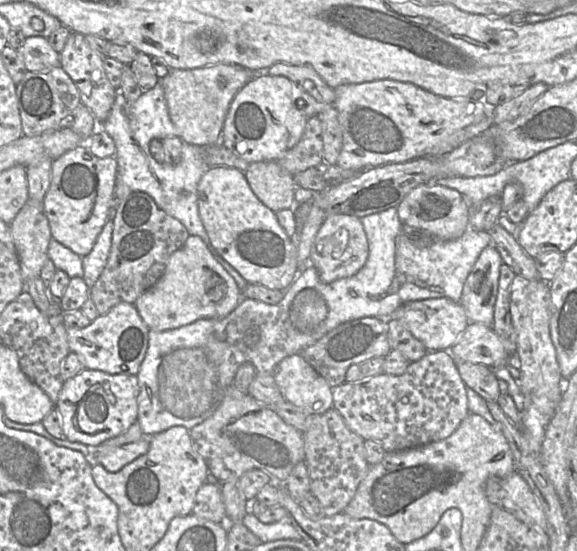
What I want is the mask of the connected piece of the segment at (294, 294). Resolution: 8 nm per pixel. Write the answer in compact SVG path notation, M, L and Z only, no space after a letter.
M395 207L389 208L382 212L364 216L360 218L360 220L366 233L369 253L366 263L355 275L338 279L330 283L323 283L319 278L317 270L313 266L309 266L298 273L294 282L284 291L282 300L277 304L268 304L259 300L243 297L238 306L223 319L199 319L190 324L171 330L149 330L147 352L136 375L139 383L139 395L137 398L137 421L141 427L144 437L152 437L174 426L182 426L188 430L191 430L194 426L208 419L221 404L227 388L233 383L237 369L243 363L248 362L253 364L258 375L274 374L276 366L282 359L294 354L299 354L301 350L314 344L325 334L344 322L363 317L388 318L400 306L417 300L445 297L454 302L460 302L463 286L470 271L472 270L482 250L490 243L490 235L487 231L474 230L469 226L461 237L454 240L435 239L435 237L433 237L430 233L410 233L409 229L406 229L399 219L398 211Z

